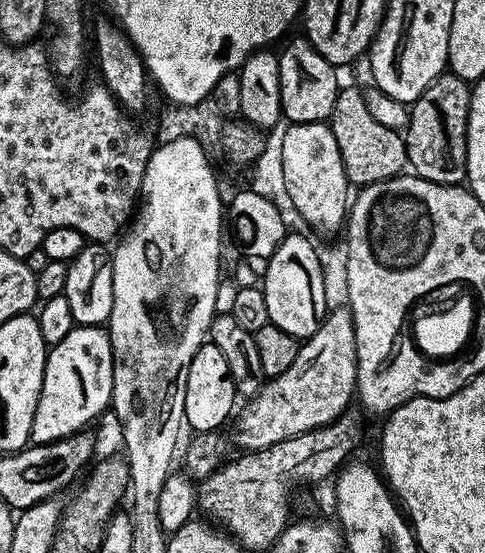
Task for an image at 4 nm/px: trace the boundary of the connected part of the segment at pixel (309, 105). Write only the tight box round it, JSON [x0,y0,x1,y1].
[278,37,341,123]

